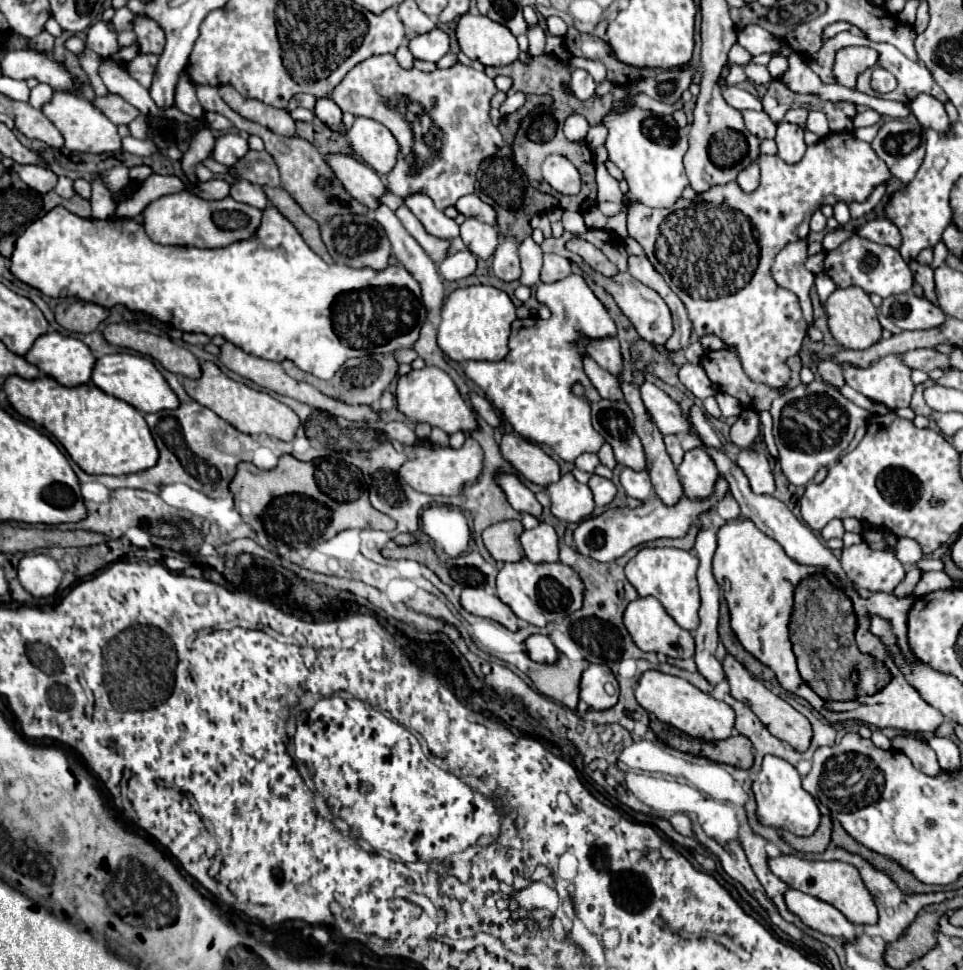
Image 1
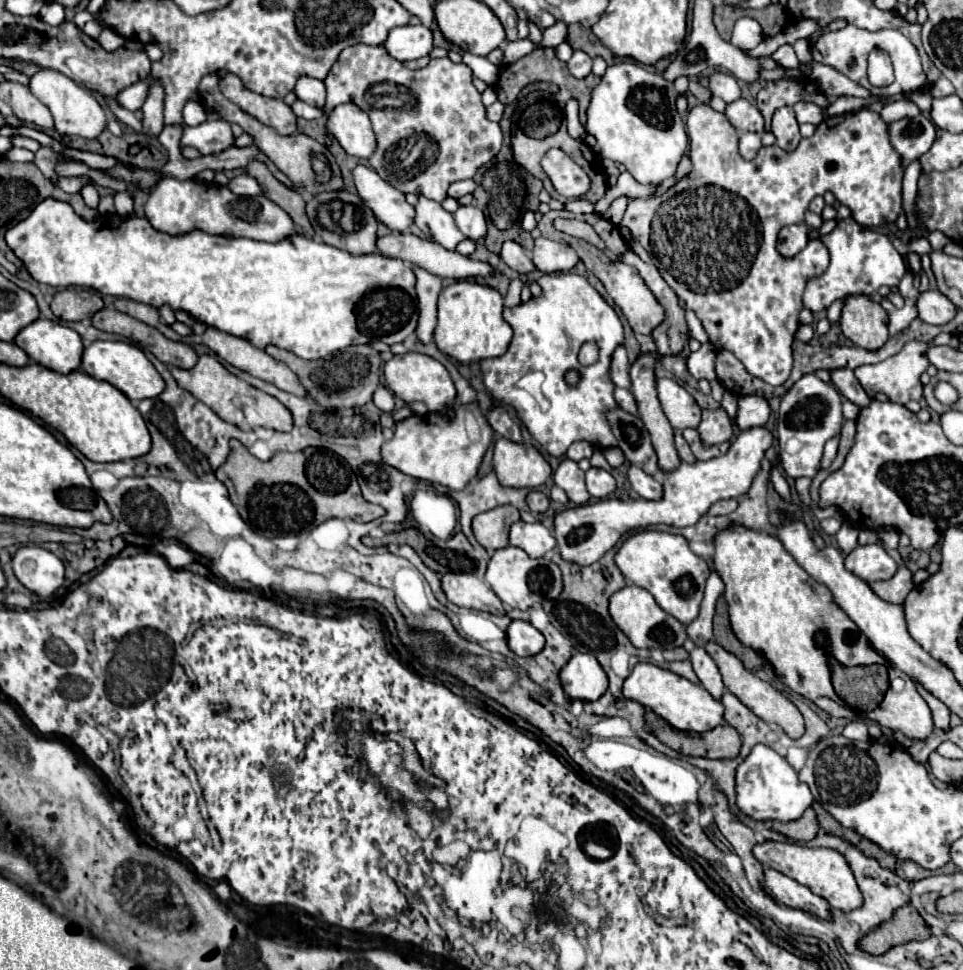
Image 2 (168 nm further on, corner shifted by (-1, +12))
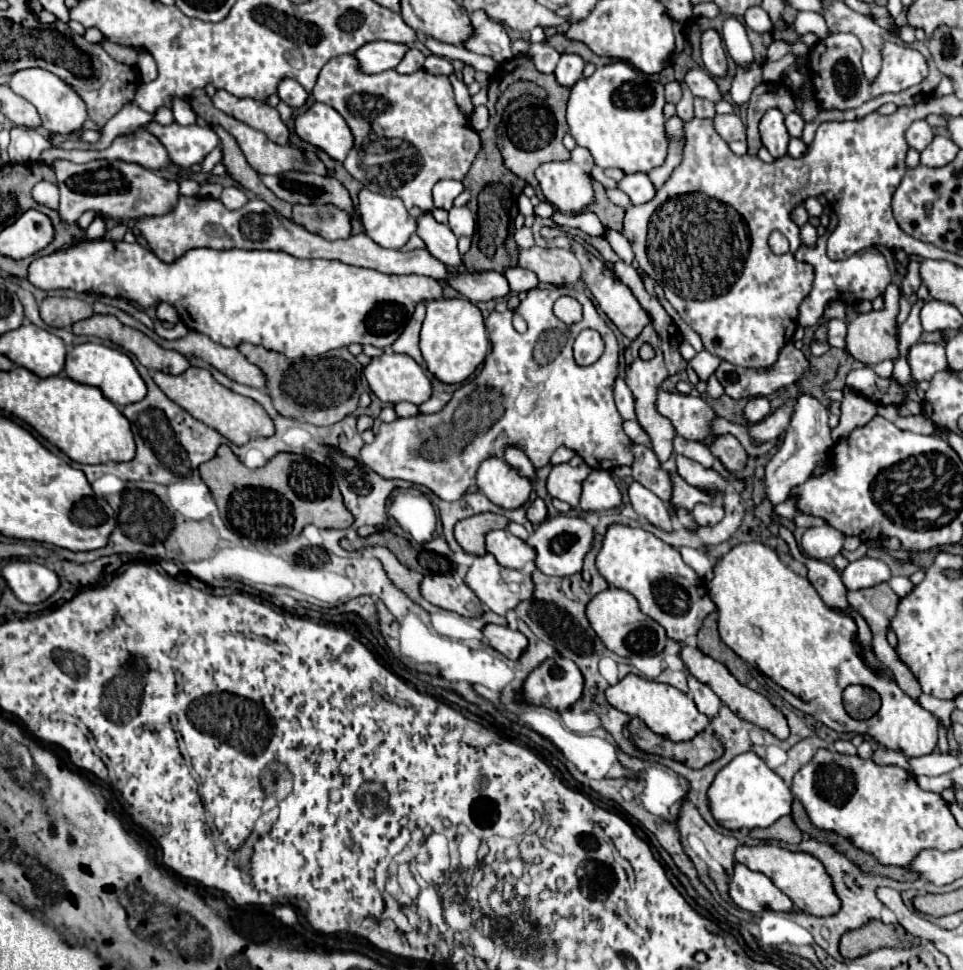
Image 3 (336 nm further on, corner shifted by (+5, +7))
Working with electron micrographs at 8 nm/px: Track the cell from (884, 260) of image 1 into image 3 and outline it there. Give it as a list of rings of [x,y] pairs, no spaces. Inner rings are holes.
[[[834,212],[829,215],[829,218],[830,223],[827,227],[827,232],[817,240],[817,246],[815,248],[801,246],[793,254],[797,260],[809,262],[809,266],[813,266],[813,272],[815,272],[811,292],[803,298],[803,302],[799,306],[797,324],[803,326],[803,328],[819,324],[819,320],[823,316],[823,308],[825,308],[825,304],[829,300],[841,300],[845,304],[857,304],[859,300],[873,300],[873,298],[881,296],[885,292],[885,288],[889,286],[889,282],[891,282],[891,272],[887,268],[887,260],[885,260],[885,256],[877,248],[865,248],[865,250],[849,256],[847,260],[829,260],[827,258],[825,242],[827,242],[831,231],[838,225],[838,217]]]

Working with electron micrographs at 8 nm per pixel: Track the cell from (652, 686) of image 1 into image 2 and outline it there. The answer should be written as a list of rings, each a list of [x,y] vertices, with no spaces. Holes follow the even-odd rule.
[[[637,663],[631,675],[625,679],[623,695],[627,699],[633,699],[649,709],[653,709],[657,715],[667,719],[675,729],[679,731],[693,731],[693,733],[705,733],[713,727],[723,723],[723,703],[715,701],[707,689],[701,685],[691,683],[689,679],[661,669],[653,663]]]

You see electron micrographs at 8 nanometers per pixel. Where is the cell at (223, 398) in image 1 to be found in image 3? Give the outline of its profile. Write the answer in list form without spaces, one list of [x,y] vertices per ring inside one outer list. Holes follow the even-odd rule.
[[[191,366],[189,370],[185,370],[179,376],[157,372],[157,374],[153,374],[153,380],[169,400],[177,402],[193,418],[197,418],[199,422],[205,422],[209,428],[217,430],[221,436],[225,436],[227,440],[231,440],[237,446],[243,446],[249,440],[259,438],[259,436],[273,436],[275,434],[275,426],[261,404],[221,386],[219,382],[215,382],[211,372],[205,368]]]

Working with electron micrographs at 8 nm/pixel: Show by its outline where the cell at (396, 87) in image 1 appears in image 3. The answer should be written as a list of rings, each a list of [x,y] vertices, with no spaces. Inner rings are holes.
[[[341,56],[329,60],[323,66],[311,94],[317,102],[335,108],[345,118],[353,134],[353,148],[349,150],[343,168],[353,178],[357,178],[365,188],[375,186],[375,190],[385,196],[397,196],[403,200],[407,208],[419,206],[423,212],[433,210],[431,200],[433,184],[445,178],[463,180],[481,148],[479,134],[471,128],[469,118],[463,116],[455,104],[453,88],[447,76],[433,76],[425,70],[417,70],[415,74],[409,76],[397,74],[395,70],[363,74],[355,68],[353,56]]]

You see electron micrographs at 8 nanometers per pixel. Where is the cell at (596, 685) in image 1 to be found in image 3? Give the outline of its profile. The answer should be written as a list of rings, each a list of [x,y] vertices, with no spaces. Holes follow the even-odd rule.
[[[555,654],[531,670],[523,682],[523,700],[527,704],[565,710],[581,698],[583,676],[575,662]]]

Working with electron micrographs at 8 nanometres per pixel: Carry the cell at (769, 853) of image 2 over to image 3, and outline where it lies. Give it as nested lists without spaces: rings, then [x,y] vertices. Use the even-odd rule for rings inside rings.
[[[757,844],[757,846],[737,846],[735,860],[745,864],[749,870],[765,874],[785,896],[791,898],[795,908],[807,912],[811,916],[831,916],[841,908],[841,900],[837,898],[831,876],[825,872],[823,864],[805,852],[789,852],[775,844]]]

